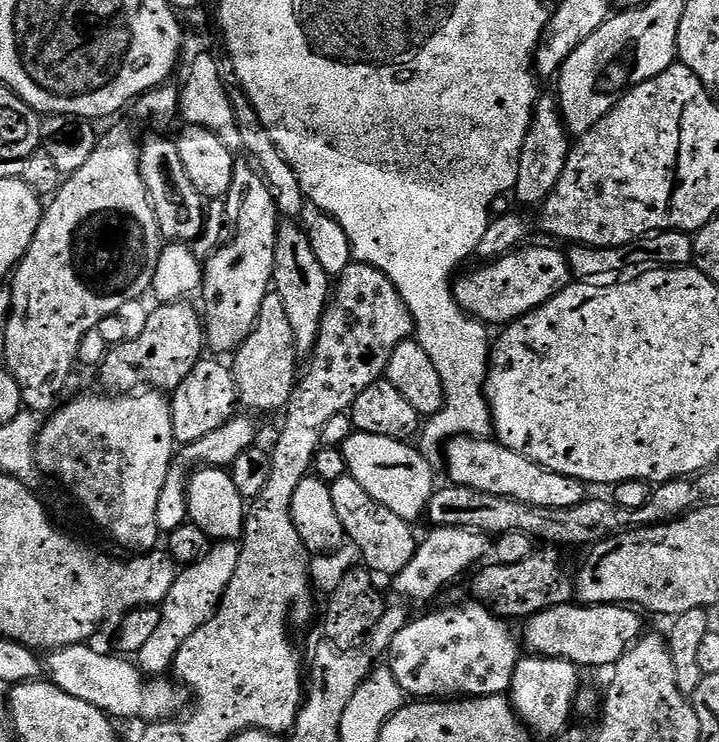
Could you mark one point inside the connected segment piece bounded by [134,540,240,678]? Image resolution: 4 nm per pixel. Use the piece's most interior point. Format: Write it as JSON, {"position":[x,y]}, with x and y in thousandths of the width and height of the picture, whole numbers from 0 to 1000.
{"position":[277,791]}

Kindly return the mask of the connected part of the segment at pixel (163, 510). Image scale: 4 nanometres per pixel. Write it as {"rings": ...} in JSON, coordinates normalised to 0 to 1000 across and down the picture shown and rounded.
{"rings":[[[338,558],[324,561],[314,574],[306,574],[287,590],[275,590],[275,596],[264,596],[249,605],[248,613],[241,619],[236,633],[231,639],[231,650],[225,655],[225,666],[220,670],[220,709],[224,718],[232,720],[248,714],[252,706],[261,701],[261,648],[264,633],[274,628],[292,631],[312,631],[331,617],[342,605],[352,602],[350,571]]]}

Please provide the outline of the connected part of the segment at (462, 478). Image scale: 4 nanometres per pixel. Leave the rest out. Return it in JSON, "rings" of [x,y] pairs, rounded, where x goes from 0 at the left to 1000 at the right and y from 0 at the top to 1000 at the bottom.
{"rings":[[[636,588],[615,605],[615,616],[623,624],[623,647],[637,655],[658,658],[670,666],[684,666],[726,677],[732,682],[759,682],[759,687],[782,687],[787,682],[804,682],[815,673],[815,654],[804,644],[783,642],[764,631],[737,623],[726,612],[700,604],[684,590]]]}

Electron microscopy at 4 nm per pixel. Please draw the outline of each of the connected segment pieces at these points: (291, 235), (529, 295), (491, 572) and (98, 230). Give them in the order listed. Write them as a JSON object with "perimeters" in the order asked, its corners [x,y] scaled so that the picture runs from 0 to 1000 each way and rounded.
{"perimeters":[[[[398,296],[384,313],[380,389],[392,402],[398,423],[402,426],[403,445],[409,449],[413,481],[426,482],[433,478],[441,461],[442,445],[451,415],[460,400],[462,377],[437,344],[431,333],[427,311],[414,306],[410,298]]],[[[734,333],[713,337],[704,345],[694,345],[691,350],[669,354],[669,361],[648,368],[645,373],[641,371],[627,384],[629,398],[640,416],[675,438],[705,439],[733,420],[752,415],[761,404],[771,402],[771,396],[789,388],[797,376],[789,344],[773,334]]],[[[757,736],[726,752],[726,757],[680,759],[680,765],[669,764],[661,772],[663,776],[656,787],[656,798],[662,803],[658,805],[666,813],[679,815],[691,830],[712,838],[719,838],[718,836],[729,838],[736,830],[748,827],[754,822],[789,814],[798,803],[798,771],[794,764],[790,767],[784,749],[786,745],[780,740]]],[[[156,173],[146,183],[143,179],[135,187],[131,208],[125,208],[125,214],[120,218],[120,224],[113,224],[108,230],[99,233],[85,247],[83,253],[71,265],[70,274],[72,276],[68,280],[65,276],[60,282],[56,298],[53,299],[53,310],[47,315],[36,342],[24,356],[22,365],[14,373],[14,384],[17,383],[17,388],[14,387],[14,419],[8,450],[3,454],[3,464],[6,464],[4,495],[14,504],[19,504],[19,509],[25,509],[25,520],[31,520],[31,536],[33,538],[35,551],[51,558],[71,557],[85,543],[86,535],[83,532],[88,531],[89,522],[95,518],[95,505],[99,504],[100,495],[107,495],[106,478],[120,447],[138,443],[142,433],[163,425],[170,412],[175,412],[177,408],[193,406],[202,398],[199,394],[204,395],[210,389],[211,376],[217,368],[217,354],[225,338],[225,319],[223,317],[223,306],[217,298],[217,286],[211,280],[206,257],[197,245],[197,235],[195,233],[192,189],[188,189],[172,173]]]]}

